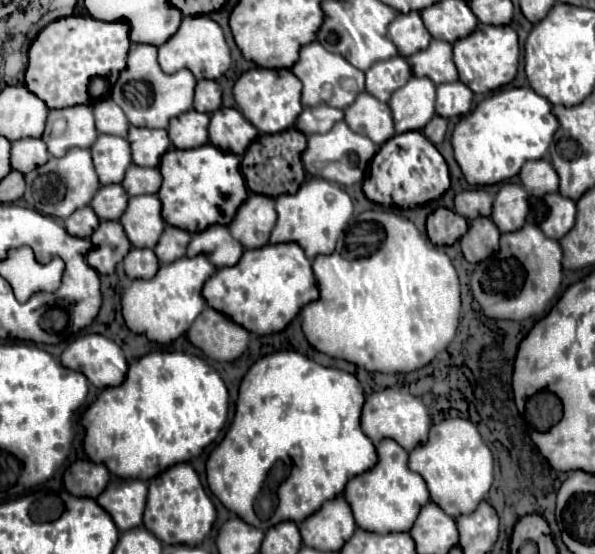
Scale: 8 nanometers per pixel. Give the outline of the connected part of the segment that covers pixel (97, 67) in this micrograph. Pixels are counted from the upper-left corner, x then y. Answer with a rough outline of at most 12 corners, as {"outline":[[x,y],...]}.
{"outline":[[49,23],[25,85],[49,109],[89,103],[91,77],[119,77],[125,23]]}

